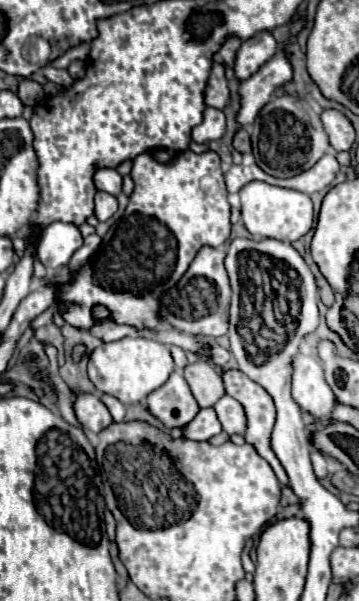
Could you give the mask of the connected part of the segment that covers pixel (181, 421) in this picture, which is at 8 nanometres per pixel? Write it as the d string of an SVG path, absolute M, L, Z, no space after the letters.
M174 371L160 389L150 393L146 405L166 427L184 427L200 409L180 371Z

